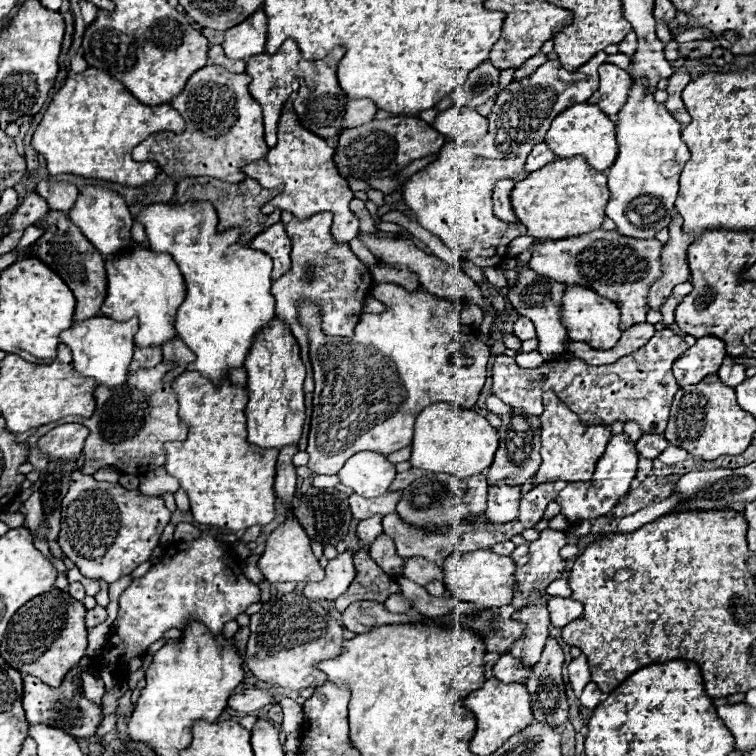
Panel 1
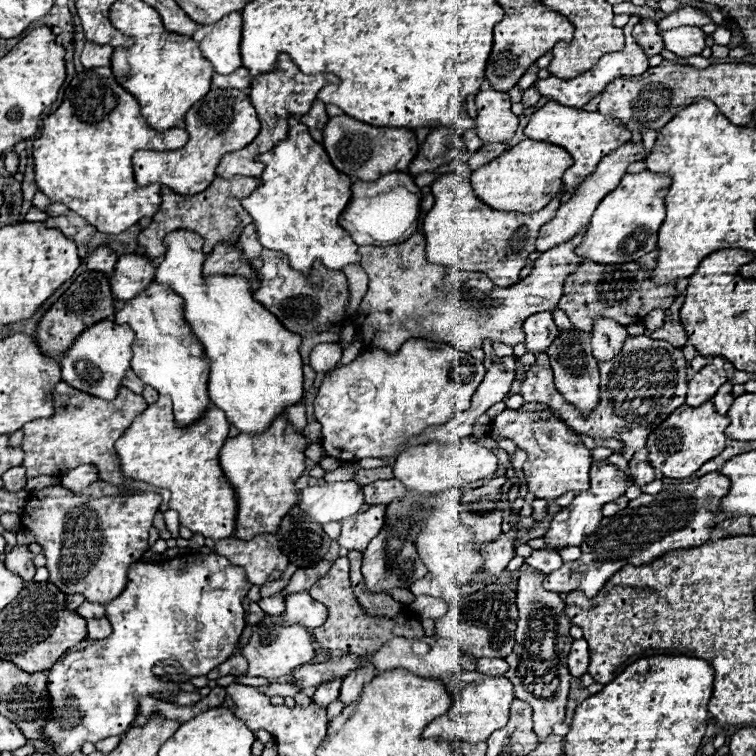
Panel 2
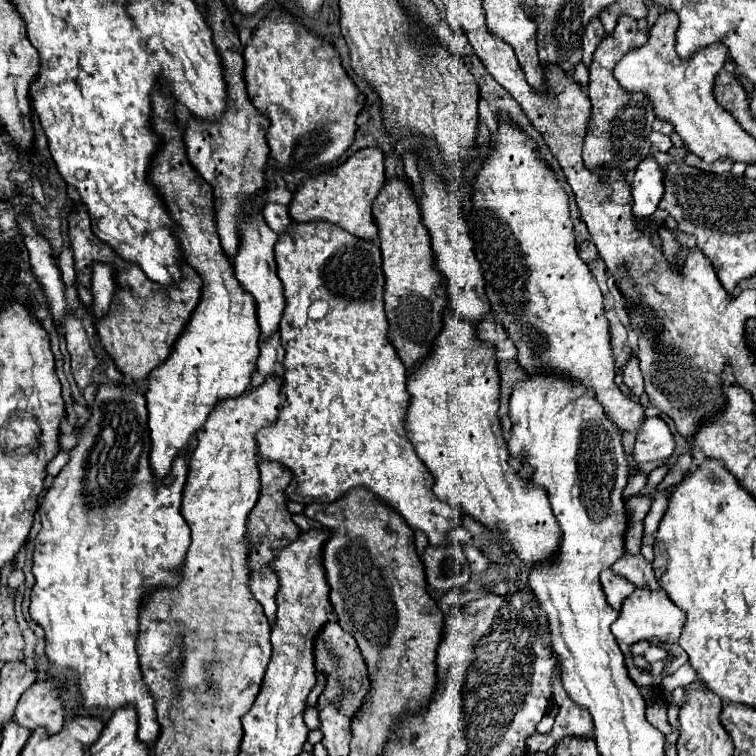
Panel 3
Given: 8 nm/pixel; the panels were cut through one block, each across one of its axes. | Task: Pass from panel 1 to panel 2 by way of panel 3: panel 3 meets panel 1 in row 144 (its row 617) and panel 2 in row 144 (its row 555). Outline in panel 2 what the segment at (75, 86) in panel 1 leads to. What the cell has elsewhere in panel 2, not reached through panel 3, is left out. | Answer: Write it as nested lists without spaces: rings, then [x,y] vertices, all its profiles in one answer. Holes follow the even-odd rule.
[[[110,66],[90,68],[70,82],[60,108],[50,114],[42,124],[42,134],[34,142],[34,172],[38,190],[42,190],[52,202],[62,202],[78,216],[86,218],[90,226],[104,234],[126,232],[142,218],[152,218],[160,210],[160,186],[138,186],[134,182],[132,154],[136,150],[178,150],[186,146],[188,134],[182,128],[156,132],[140,114],[140,106],[132,94],[128,94],[114,78]]]

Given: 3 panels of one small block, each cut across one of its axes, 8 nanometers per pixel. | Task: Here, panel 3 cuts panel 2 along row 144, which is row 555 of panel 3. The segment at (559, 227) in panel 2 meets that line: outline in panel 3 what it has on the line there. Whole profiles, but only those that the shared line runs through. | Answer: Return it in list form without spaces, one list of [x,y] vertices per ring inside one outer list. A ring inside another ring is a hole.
[[[624,548],[624,556],[620,556],[612,566],[612,572],[626,576],[636,586],[648,586],[652,590],[660,588],[660,584],[654,578],[650,562],[642,554],[630,554],[626,548]]]

